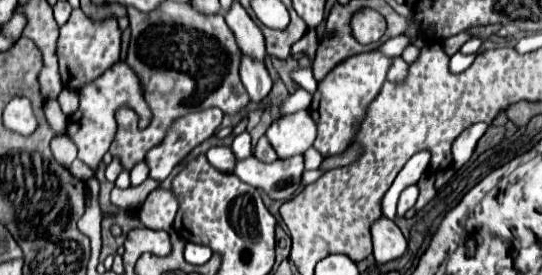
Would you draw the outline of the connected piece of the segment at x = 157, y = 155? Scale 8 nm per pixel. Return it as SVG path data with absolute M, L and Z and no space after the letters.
M216 107L200 113L180 117L168 131L168 137L148 151L146 163L150 167L150 179L162 183L170 171L202 141L210 139L222 123L224 113Z

